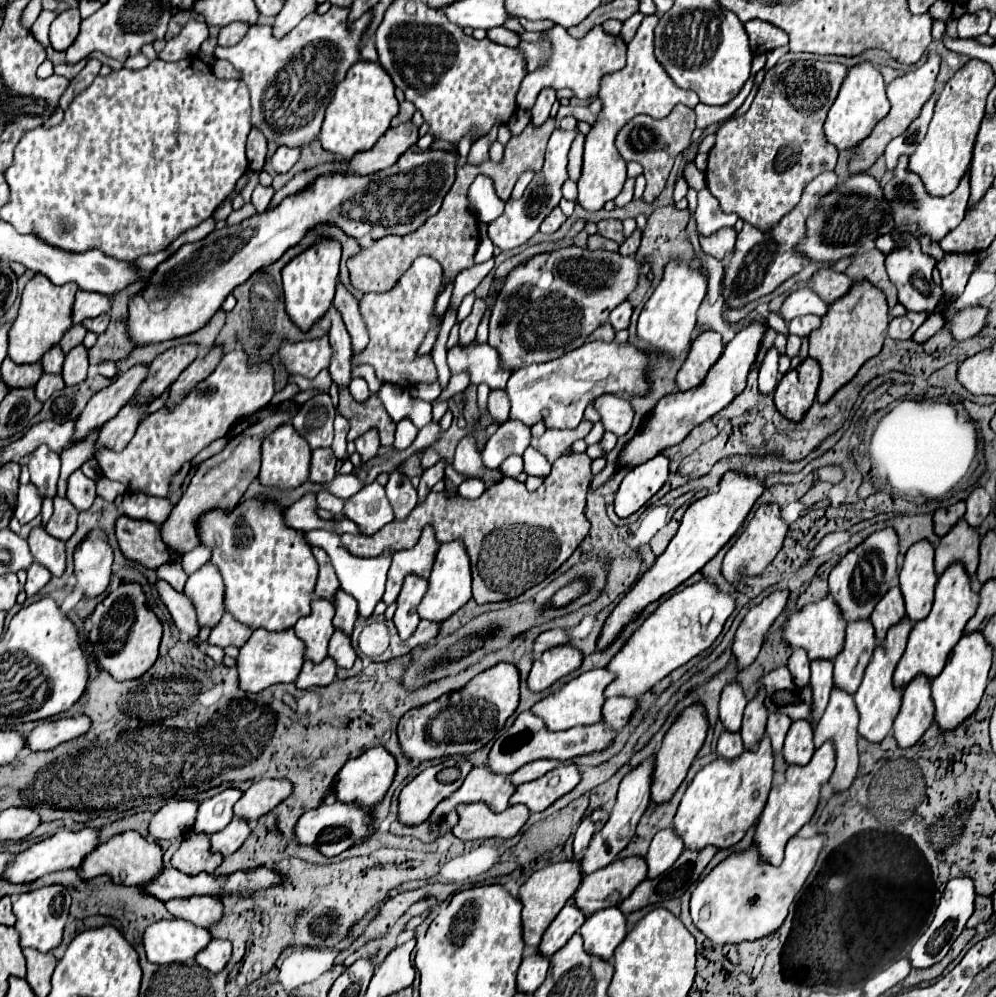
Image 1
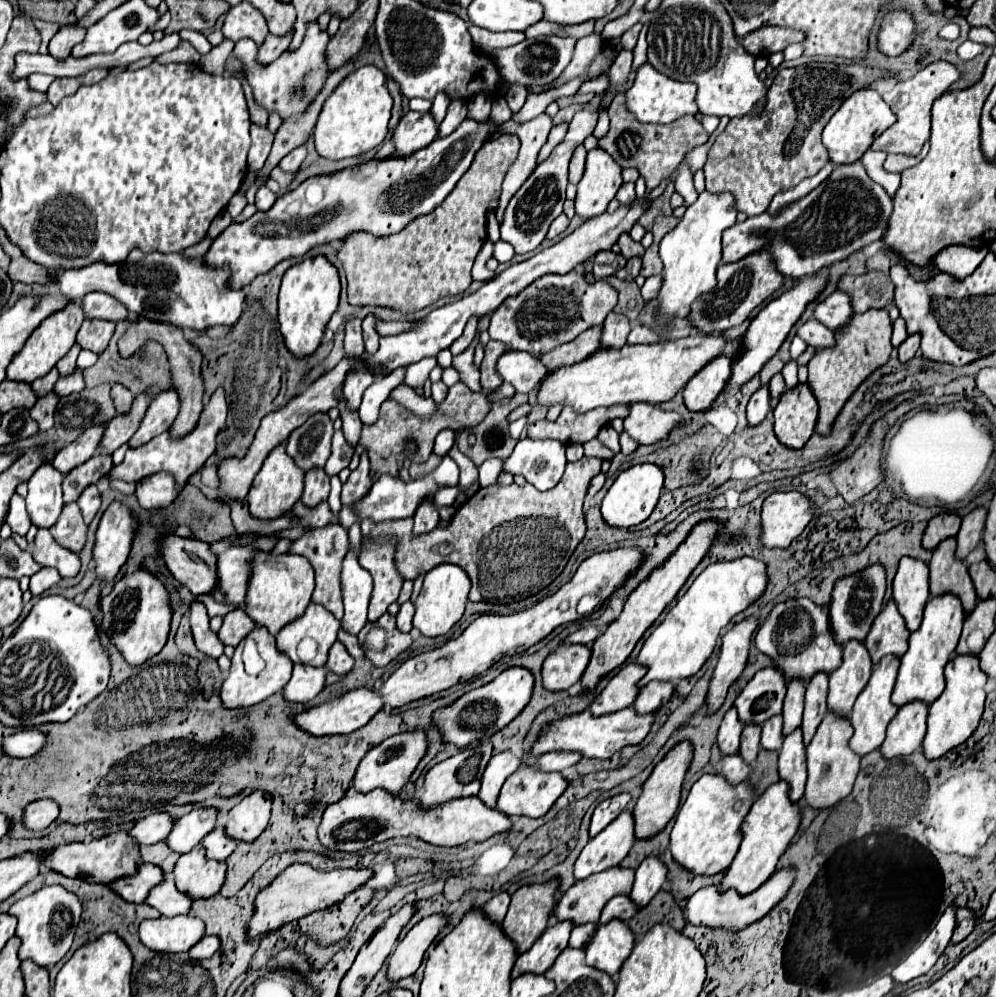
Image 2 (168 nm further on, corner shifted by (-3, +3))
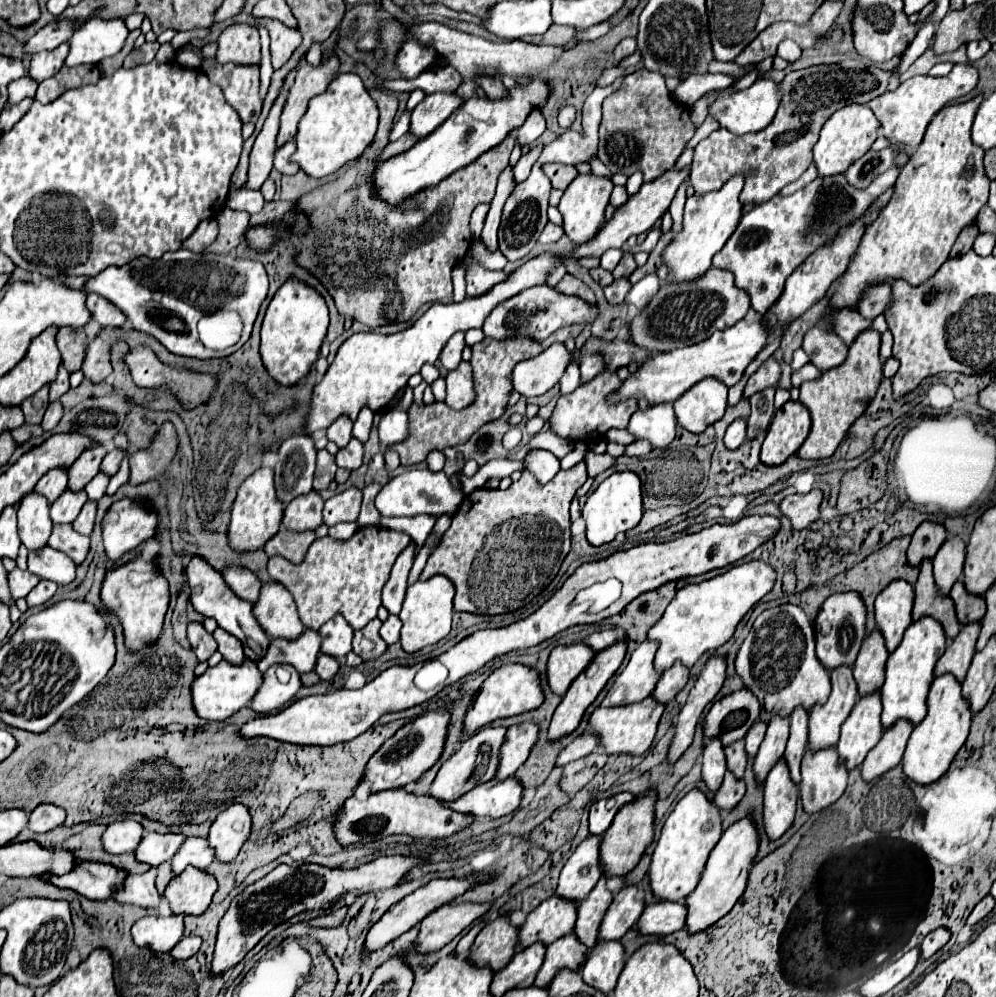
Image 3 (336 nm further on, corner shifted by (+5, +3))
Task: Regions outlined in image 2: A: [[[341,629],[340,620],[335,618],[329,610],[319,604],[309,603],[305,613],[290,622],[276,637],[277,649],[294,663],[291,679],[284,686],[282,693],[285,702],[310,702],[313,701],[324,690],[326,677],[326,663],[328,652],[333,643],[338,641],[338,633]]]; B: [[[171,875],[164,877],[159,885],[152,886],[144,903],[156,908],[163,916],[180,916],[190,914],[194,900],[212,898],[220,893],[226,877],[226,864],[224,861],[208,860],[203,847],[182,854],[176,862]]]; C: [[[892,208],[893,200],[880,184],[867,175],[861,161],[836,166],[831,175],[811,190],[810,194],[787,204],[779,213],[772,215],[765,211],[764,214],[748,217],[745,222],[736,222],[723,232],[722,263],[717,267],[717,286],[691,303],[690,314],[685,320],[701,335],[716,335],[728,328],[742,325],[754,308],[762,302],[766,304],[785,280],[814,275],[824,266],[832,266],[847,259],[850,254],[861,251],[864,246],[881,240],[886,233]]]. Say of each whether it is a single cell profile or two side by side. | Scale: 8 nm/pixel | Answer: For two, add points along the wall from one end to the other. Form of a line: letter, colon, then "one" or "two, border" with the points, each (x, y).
A: two, border (294, 663), (301, 662), (325, 667)
B: two, border (172, 874), (174, 885), (192, 901)
C: two, border (722, 263), (733, 263), (747, 254), (765, 250), (771, 257), (774, 268), (784, 280)

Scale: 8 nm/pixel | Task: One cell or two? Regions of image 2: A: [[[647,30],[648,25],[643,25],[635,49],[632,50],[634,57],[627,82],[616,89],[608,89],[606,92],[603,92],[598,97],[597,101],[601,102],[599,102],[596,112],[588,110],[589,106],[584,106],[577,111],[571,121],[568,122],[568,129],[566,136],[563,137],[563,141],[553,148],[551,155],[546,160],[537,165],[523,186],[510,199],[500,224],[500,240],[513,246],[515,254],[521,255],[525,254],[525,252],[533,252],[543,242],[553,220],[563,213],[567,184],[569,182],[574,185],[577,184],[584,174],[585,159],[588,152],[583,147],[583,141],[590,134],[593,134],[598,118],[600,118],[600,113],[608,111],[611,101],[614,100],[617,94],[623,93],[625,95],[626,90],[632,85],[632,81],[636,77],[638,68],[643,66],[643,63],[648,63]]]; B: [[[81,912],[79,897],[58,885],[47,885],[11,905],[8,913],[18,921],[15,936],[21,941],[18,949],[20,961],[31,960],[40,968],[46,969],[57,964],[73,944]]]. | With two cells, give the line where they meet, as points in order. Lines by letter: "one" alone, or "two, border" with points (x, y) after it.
A: two, border (582, 145), (580, 144), (570, 157), (567, 167), (568, 182)
B: one

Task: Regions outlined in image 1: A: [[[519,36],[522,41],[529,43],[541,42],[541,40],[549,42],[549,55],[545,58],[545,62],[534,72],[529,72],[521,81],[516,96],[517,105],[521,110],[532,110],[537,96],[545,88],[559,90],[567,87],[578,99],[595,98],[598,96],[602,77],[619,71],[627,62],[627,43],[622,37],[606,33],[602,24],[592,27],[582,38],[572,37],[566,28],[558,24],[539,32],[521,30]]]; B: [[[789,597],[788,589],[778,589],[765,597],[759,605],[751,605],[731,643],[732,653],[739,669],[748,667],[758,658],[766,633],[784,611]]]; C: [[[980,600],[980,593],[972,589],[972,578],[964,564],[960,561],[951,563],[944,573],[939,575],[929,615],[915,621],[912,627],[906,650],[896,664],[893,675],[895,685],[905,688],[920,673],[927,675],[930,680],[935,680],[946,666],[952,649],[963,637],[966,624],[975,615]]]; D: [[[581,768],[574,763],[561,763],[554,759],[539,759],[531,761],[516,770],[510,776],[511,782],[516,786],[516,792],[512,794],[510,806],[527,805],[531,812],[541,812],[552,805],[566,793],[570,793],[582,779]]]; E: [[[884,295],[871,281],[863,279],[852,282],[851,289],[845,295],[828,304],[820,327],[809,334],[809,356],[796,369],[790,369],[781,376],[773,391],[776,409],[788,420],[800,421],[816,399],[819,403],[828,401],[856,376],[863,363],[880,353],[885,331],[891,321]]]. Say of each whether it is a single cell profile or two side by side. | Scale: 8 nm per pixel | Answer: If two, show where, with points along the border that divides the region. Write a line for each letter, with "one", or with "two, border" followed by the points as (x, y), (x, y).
A: one
B: one
C: one
D: two, border (561, 763), (542, 776), (516, 786)
E: two, border (809, 356), (820, 367), (816, 398)

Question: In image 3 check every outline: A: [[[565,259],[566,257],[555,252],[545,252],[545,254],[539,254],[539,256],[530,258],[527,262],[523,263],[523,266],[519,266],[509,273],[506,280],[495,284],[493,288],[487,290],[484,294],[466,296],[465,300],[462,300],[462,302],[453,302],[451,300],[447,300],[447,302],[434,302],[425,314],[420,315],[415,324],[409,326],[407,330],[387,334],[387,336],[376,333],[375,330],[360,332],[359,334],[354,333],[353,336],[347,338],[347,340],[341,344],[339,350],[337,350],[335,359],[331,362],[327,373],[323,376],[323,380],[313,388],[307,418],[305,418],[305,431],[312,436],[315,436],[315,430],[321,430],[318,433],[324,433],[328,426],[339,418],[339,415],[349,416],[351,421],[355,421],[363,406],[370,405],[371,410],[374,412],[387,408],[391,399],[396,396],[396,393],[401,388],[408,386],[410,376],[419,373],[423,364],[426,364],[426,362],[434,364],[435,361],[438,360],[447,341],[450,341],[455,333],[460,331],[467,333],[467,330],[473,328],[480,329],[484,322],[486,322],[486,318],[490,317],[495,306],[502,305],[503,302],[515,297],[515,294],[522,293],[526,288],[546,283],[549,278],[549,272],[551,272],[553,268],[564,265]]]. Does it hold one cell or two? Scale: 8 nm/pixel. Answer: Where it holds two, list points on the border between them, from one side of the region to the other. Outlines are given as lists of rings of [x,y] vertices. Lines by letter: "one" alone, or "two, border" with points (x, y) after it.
A: one

